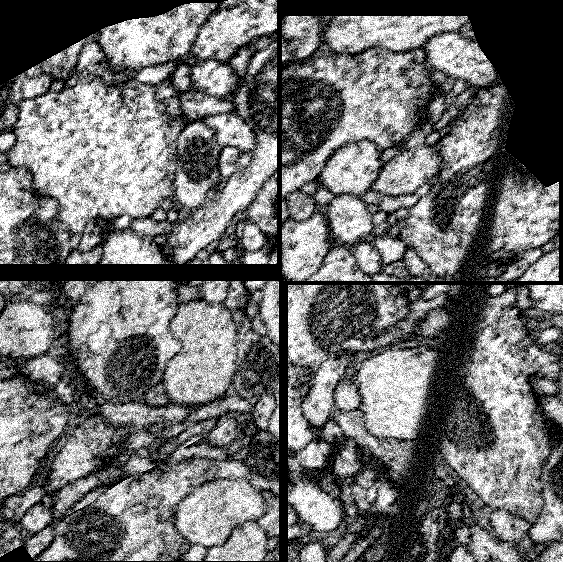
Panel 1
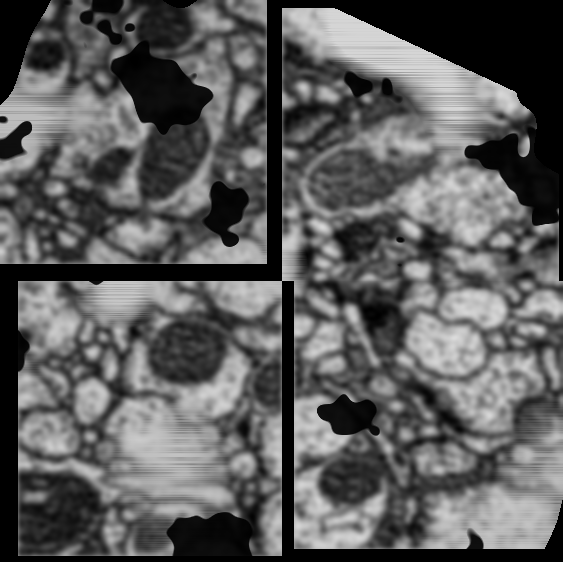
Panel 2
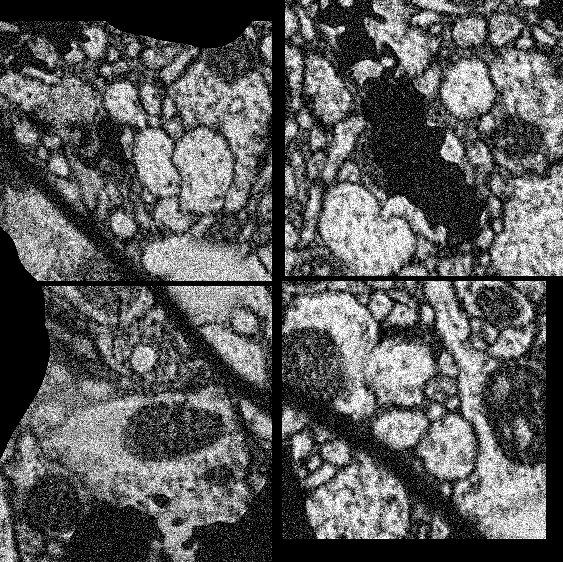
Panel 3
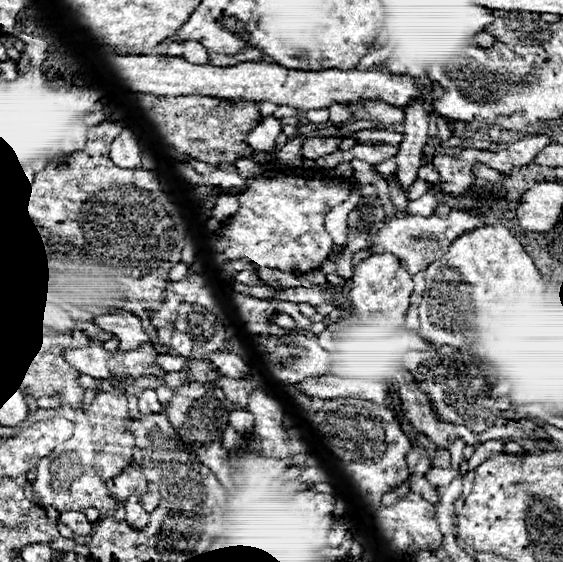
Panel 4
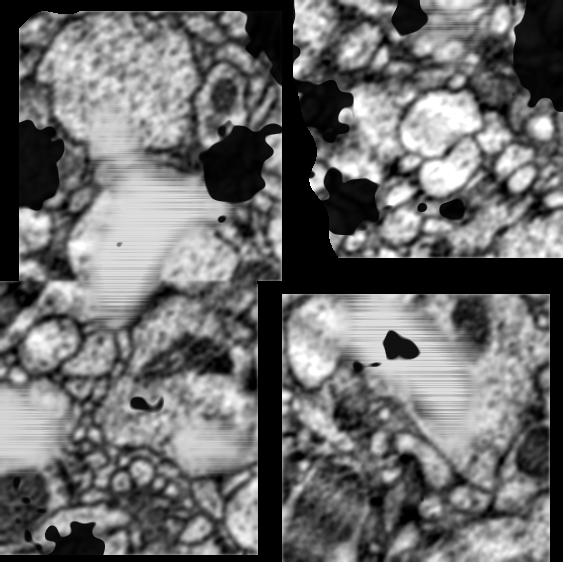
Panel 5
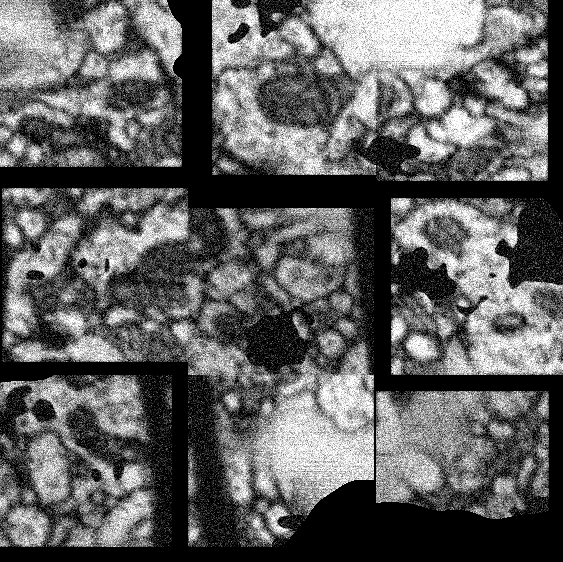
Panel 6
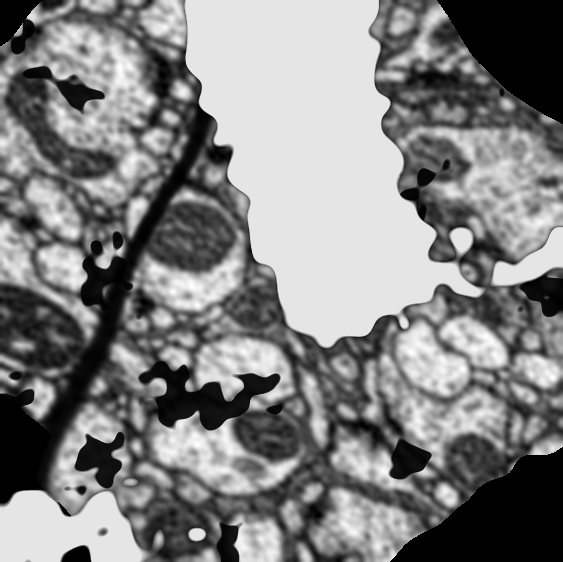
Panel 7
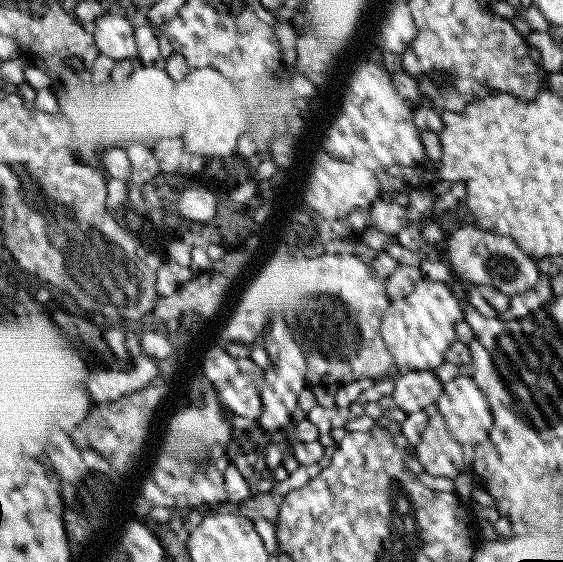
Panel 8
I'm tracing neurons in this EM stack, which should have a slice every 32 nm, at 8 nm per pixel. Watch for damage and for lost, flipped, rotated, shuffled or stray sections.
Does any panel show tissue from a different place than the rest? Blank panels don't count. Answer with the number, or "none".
4

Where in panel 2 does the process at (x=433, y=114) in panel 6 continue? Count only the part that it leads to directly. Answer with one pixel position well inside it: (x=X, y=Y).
(x=299, y=325)

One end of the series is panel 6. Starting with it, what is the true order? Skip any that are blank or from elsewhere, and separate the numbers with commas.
6, 7, 1, 3, 2, 8, 5

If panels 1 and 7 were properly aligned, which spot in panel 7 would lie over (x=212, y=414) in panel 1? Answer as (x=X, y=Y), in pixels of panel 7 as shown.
(x=305, y=352)

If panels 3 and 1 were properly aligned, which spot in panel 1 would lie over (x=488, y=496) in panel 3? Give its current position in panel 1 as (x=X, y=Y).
(x=386, y=114)

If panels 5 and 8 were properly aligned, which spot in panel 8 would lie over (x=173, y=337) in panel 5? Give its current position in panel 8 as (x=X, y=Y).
(x=428, y=531)

